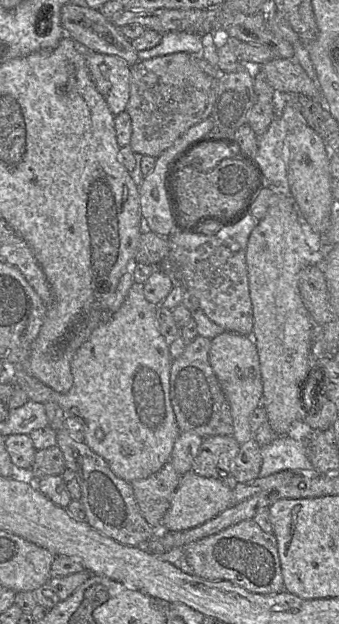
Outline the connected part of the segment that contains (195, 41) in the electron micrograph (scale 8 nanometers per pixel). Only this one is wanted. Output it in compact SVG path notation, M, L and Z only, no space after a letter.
M169 31L162 34L162 39L158 45L151 49L139 51L137 55L138 60L142 61L178 52L201 56L202 50L201 35L183 31Z

